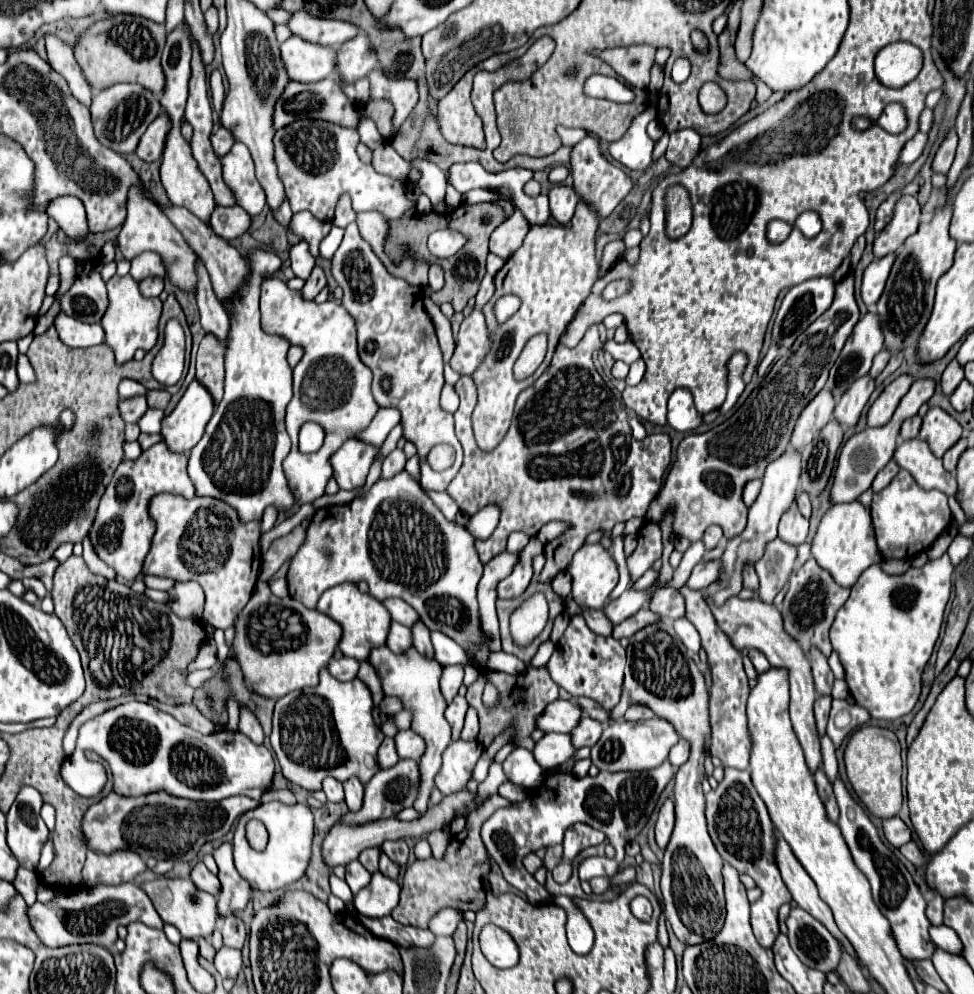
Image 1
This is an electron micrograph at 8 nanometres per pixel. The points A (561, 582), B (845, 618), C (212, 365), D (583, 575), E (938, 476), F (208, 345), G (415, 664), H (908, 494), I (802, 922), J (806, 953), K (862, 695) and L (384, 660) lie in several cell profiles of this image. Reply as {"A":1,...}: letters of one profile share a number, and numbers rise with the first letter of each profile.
{"A":1,"B":2,"C":3,"D":4,"E":5,"F":3,"G":6,"H":7,"I":8,"J":8,"K":2,"L":6}

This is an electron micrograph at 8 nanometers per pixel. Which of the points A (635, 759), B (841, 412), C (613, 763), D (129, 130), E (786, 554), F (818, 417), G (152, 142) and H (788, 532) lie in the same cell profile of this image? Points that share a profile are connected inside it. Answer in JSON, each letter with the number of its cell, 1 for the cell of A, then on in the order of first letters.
{"A":1,"B":2,"C":1,"D":3,"E":4,"F":5,"G":6,"H":7}

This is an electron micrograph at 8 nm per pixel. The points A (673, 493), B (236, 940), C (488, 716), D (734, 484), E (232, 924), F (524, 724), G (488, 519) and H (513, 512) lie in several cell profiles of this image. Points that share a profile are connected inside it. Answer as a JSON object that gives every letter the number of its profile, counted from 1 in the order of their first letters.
{"A":1,"B":2,"C":3,"D":1,"E":2,"F":3,"G":4,"H":5}

